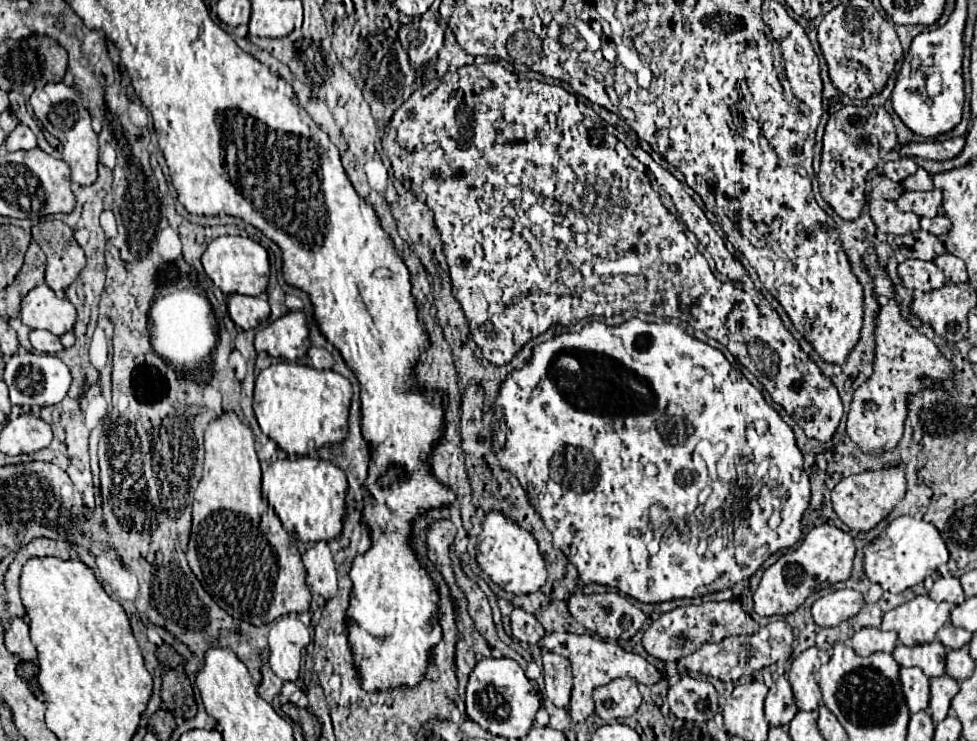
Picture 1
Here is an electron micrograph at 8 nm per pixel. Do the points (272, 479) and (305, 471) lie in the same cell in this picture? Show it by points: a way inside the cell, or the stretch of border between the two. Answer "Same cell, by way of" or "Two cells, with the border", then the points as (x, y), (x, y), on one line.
Same cell, by way of (279, 488)

